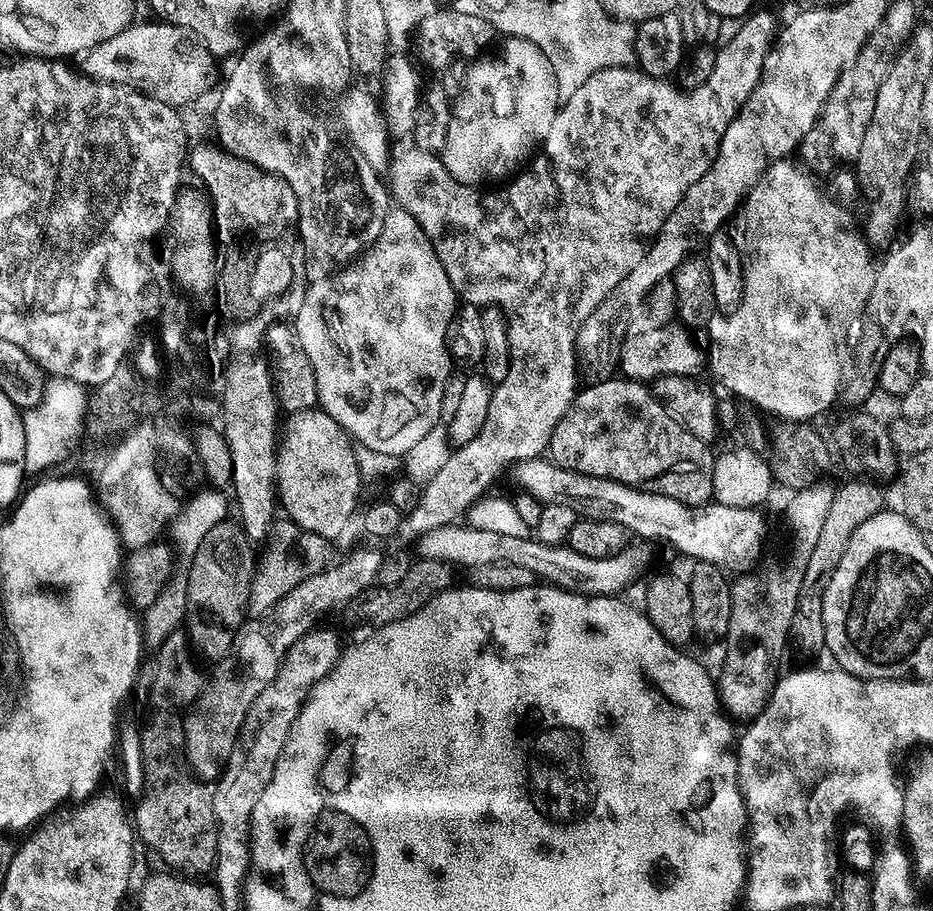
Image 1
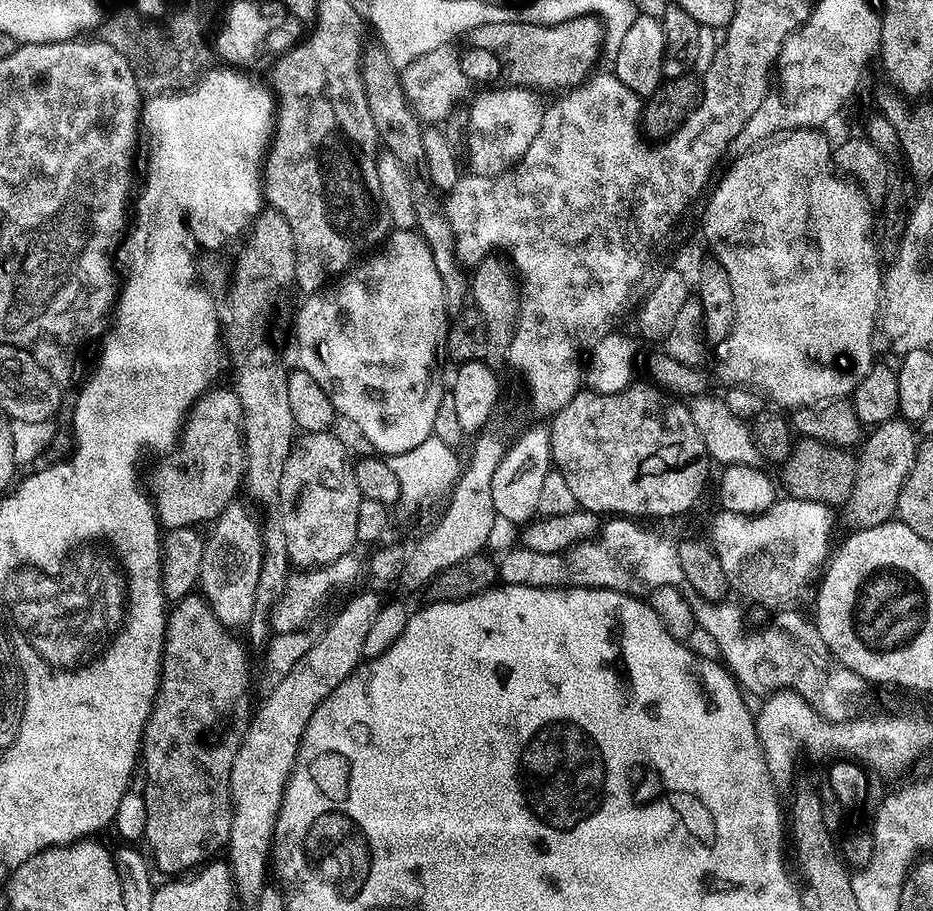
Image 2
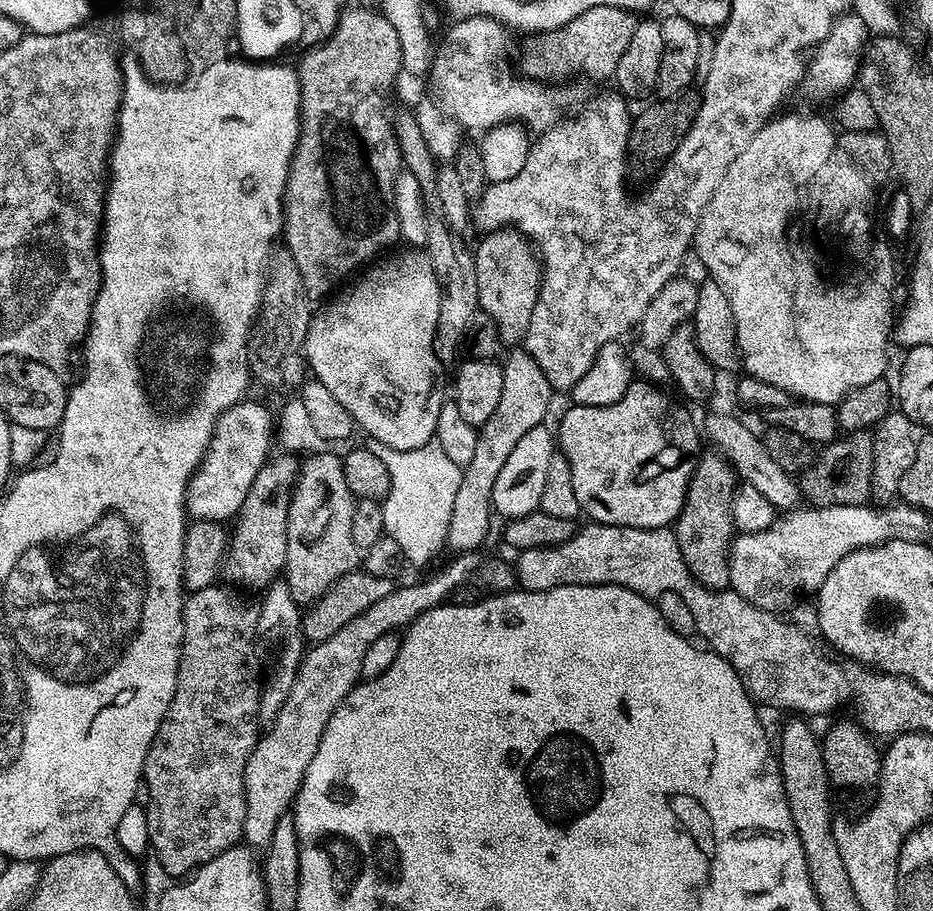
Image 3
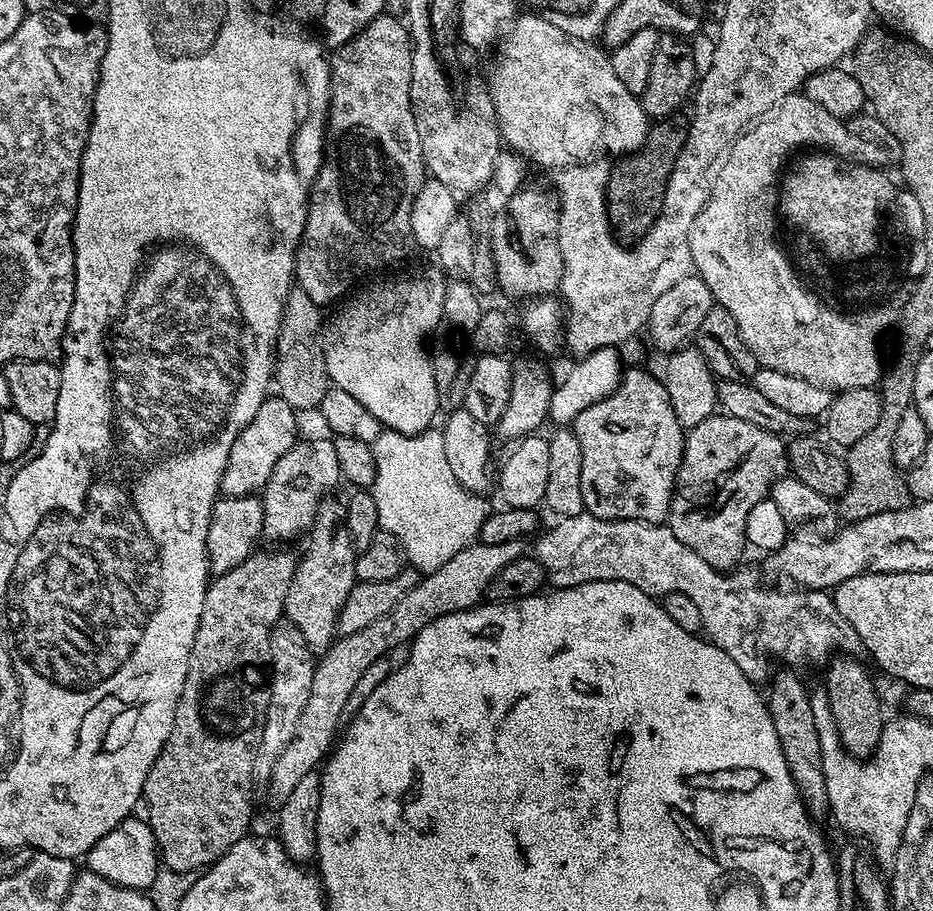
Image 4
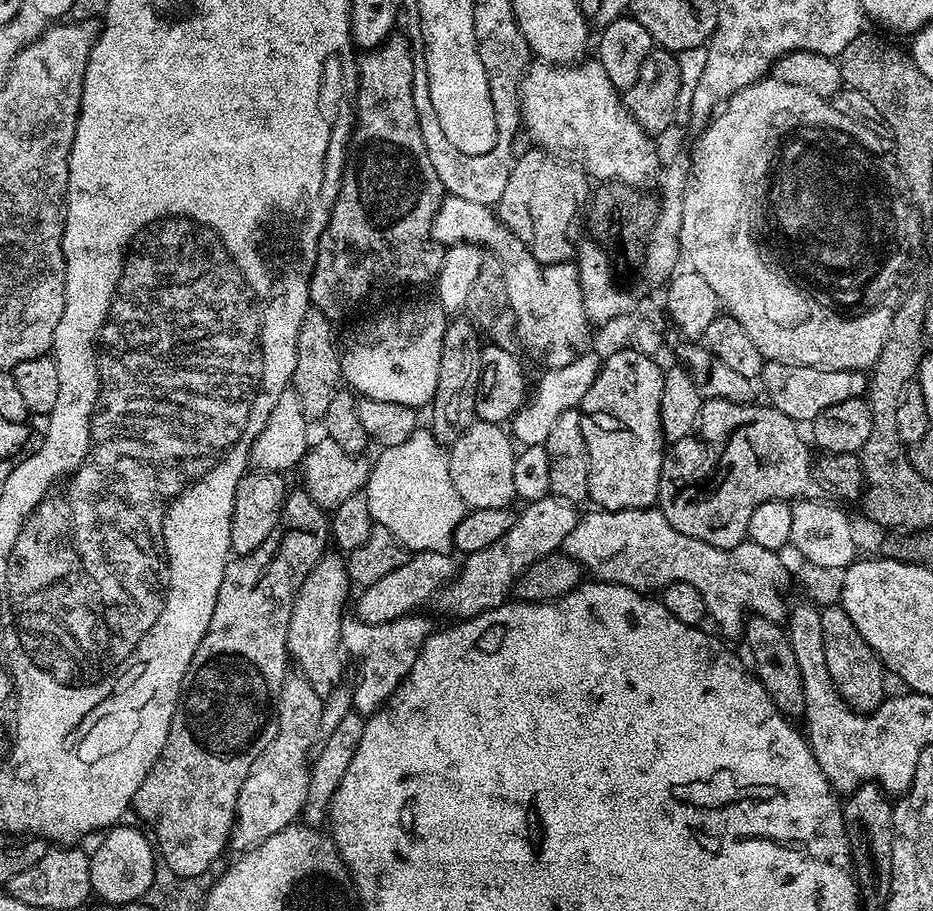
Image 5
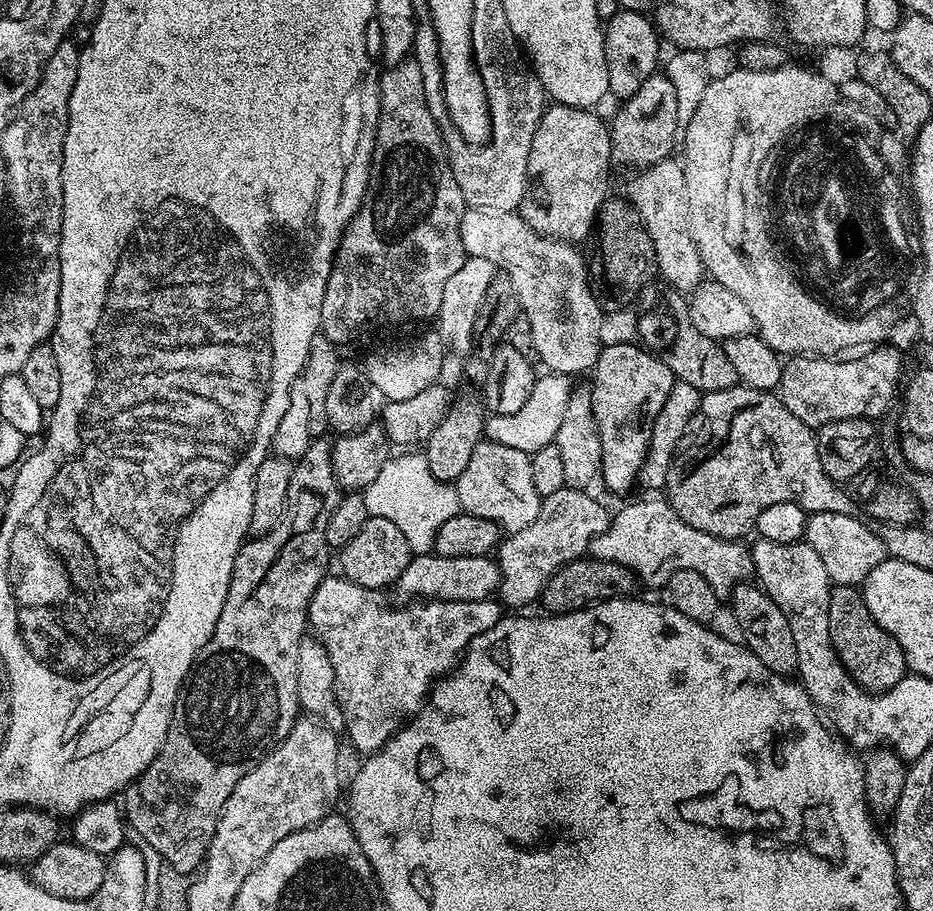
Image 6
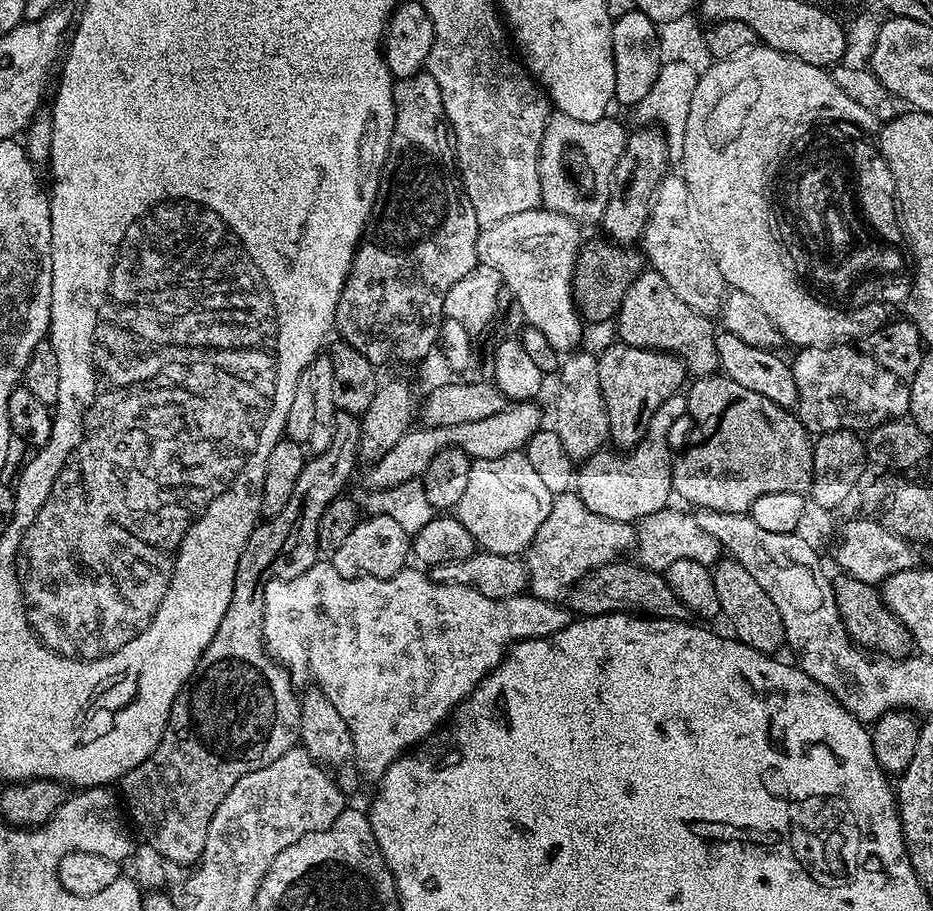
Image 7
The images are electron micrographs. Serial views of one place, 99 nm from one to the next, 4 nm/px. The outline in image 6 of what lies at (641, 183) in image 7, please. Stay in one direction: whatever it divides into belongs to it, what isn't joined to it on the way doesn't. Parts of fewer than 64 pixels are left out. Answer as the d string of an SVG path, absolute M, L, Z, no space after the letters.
M653 74L642 82L642 86L630 98L619 105L616 117L610 120L610 131L612 133L612 162L613 165L621 164L624 168L631 170L652 170L656 165L665 163L672 152L672 147L677 147L678 137L682 132L680 115L678 114L678 94L674 91L674 82L666 74Z

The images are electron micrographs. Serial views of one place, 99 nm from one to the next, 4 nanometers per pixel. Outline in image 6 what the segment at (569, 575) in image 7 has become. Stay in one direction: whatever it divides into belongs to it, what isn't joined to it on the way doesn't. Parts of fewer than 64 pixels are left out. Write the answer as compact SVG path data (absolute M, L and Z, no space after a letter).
M560 488L541 499L538 518L534 518L530 526L522 526L522 530L501 539L498 545L498 600L505 609L524 610L527 604L535 605L552 575L571 560L581 559L591 549L596 535L606 530L610 512L588 495L592 494L578 488Z

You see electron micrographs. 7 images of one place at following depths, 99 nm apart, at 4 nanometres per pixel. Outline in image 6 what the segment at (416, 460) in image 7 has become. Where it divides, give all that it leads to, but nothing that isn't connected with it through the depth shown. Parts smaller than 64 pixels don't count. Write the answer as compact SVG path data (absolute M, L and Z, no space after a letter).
M544 374L534 382L530 398L515 414L489 415L484 422L484 436L502 446L522 450L529 454L556 443L558 426L562 426L562 417L566 415L566 402L570 402L574 384L567 376Z

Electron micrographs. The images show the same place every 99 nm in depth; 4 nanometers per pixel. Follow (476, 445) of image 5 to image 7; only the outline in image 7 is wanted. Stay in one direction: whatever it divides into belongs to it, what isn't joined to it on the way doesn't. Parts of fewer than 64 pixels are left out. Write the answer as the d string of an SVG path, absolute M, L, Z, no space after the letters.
M523 451L502 454L502 458L473 460L466 491L456 503L454 514L475 536L477 545L490 554L520 556L527 553L538 526L546 522L554 495L530 466Z

